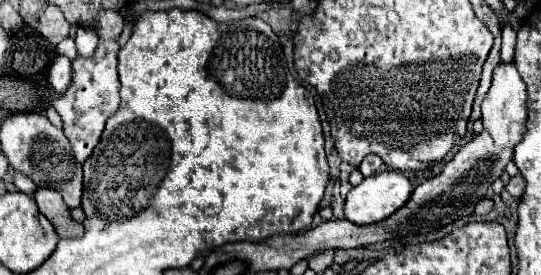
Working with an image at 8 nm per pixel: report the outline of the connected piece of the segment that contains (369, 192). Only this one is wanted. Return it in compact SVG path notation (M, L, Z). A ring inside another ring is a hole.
M385 170L367 176L347 194L345 218L359 226L381 222L397 212L409 200L411 192L413 186L403 172Z

